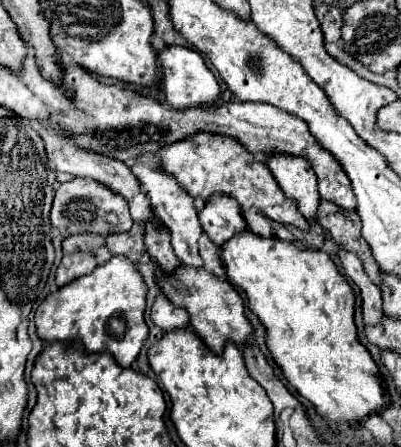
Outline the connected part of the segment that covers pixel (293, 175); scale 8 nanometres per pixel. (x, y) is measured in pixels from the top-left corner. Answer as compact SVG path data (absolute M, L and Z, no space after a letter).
M274 155L268 167L276 183L280 185L284 197L296 201L298 211L306 219L316 221L320 195L318 195L318 183L314 179L314 171L310 171L306 159L290 159L288 155Z

